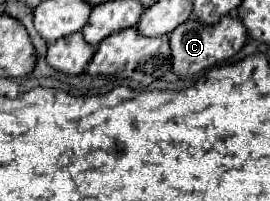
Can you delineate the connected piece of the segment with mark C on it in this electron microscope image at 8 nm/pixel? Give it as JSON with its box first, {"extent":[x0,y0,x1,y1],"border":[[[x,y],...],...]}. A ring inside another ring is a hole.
{"extent":[171,16,247,78],"border":[[[223,16],[217,24],[201,24],[197,20],[185,20],[179,24],[171,34],[171,54],[173,54],[173,72],[181,78],[191,78],[215,64],[225,62],[227,58],[235,56],[247,40],[247,30],[239,18]]]}

